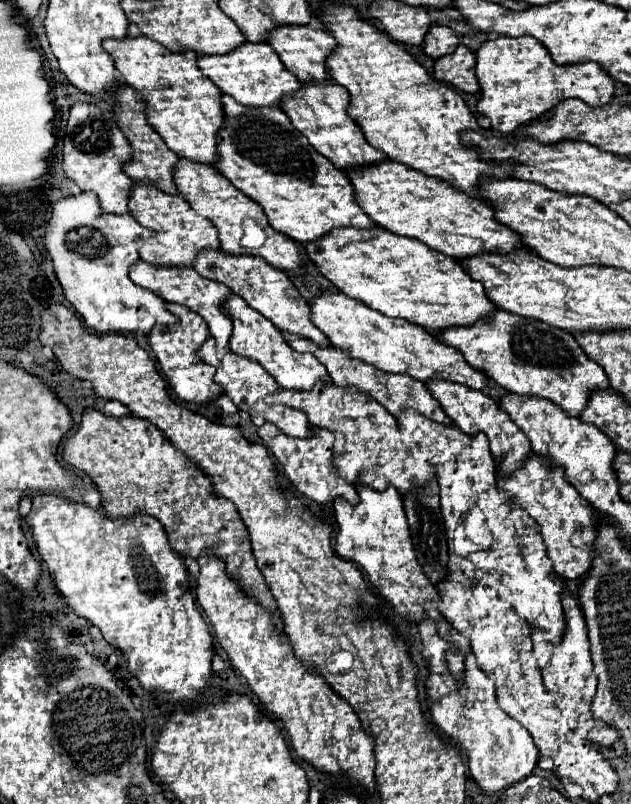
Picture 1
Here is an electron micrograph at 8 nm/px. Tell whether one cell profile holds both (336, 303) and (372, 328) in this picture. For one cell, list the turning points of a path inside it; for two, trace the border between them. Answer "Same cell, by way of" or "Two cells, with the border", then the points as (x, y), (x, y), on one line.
Same cell, by way of (353, 320)

